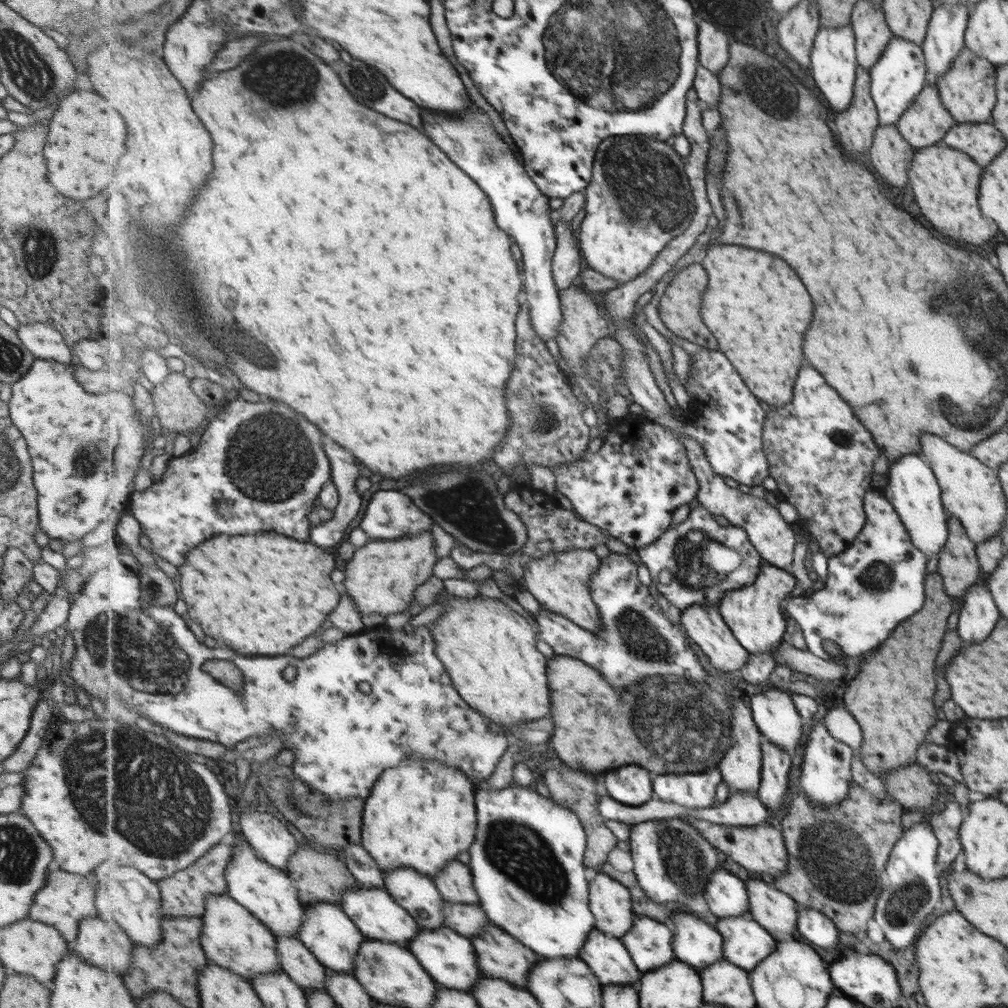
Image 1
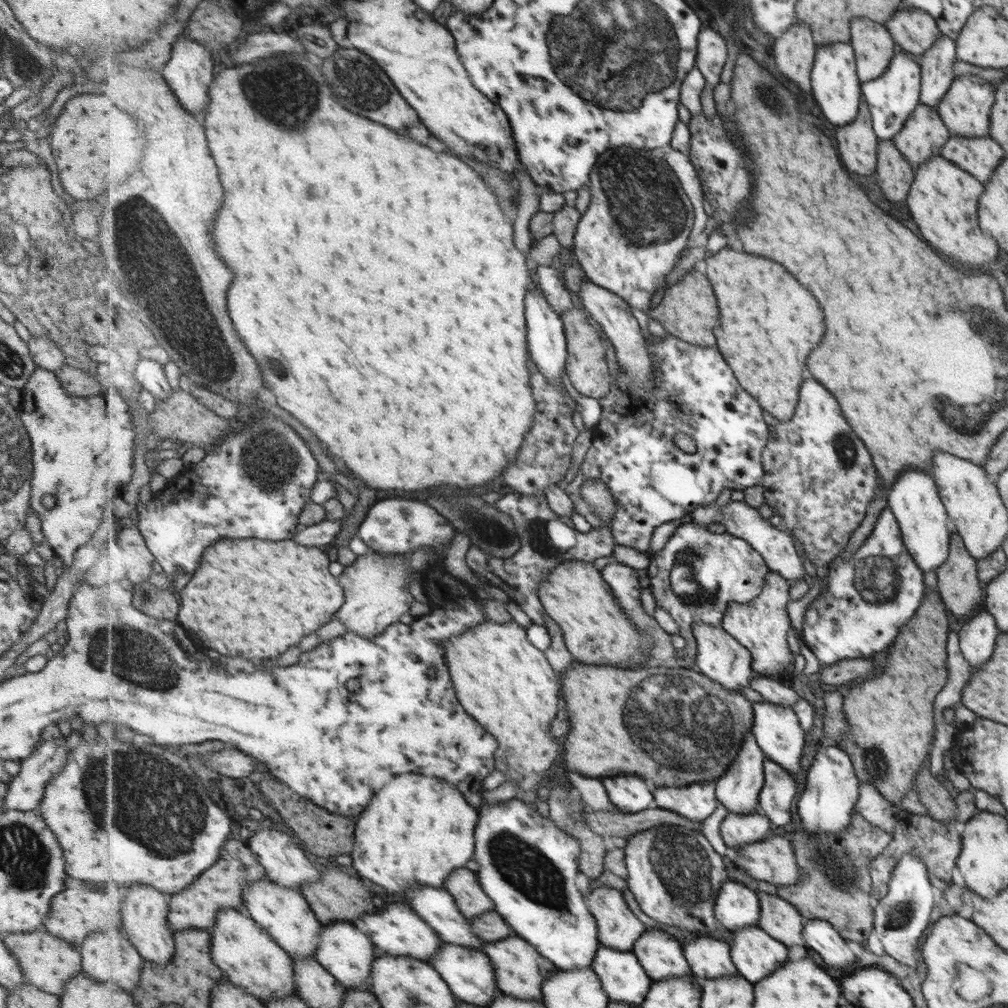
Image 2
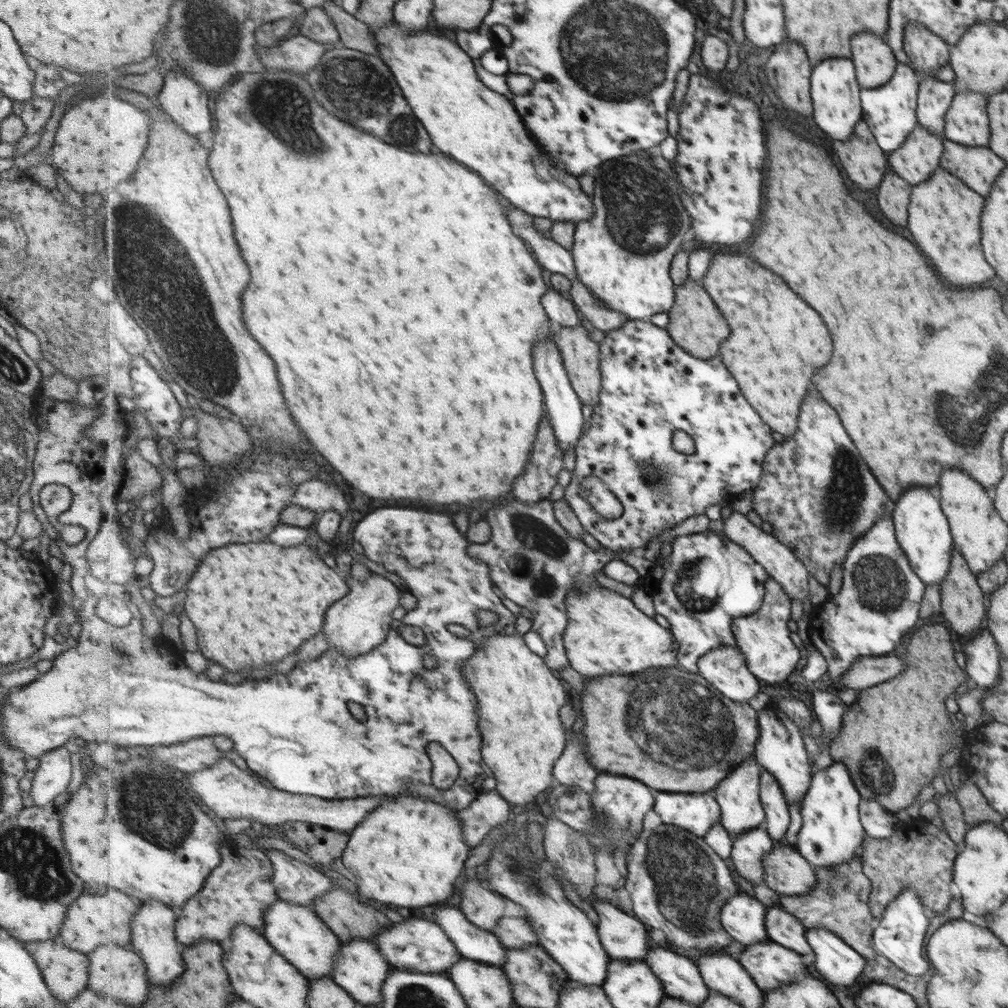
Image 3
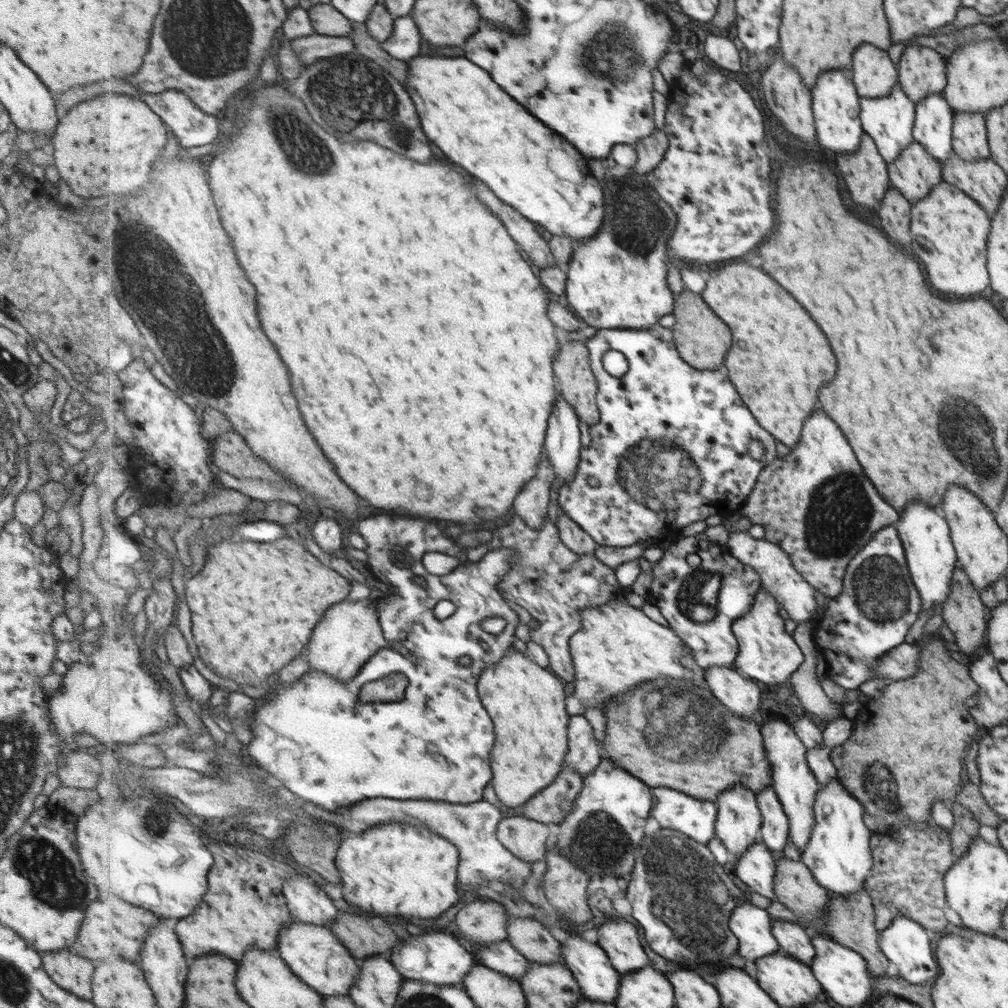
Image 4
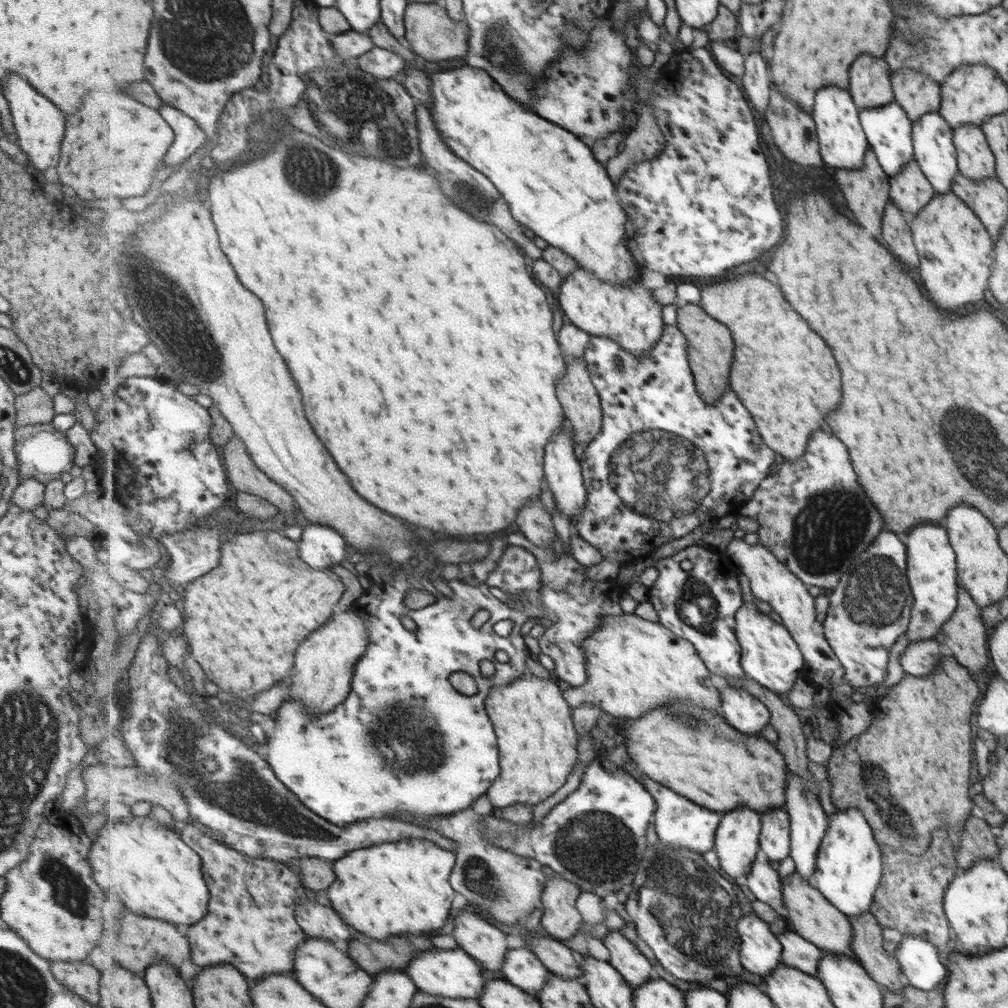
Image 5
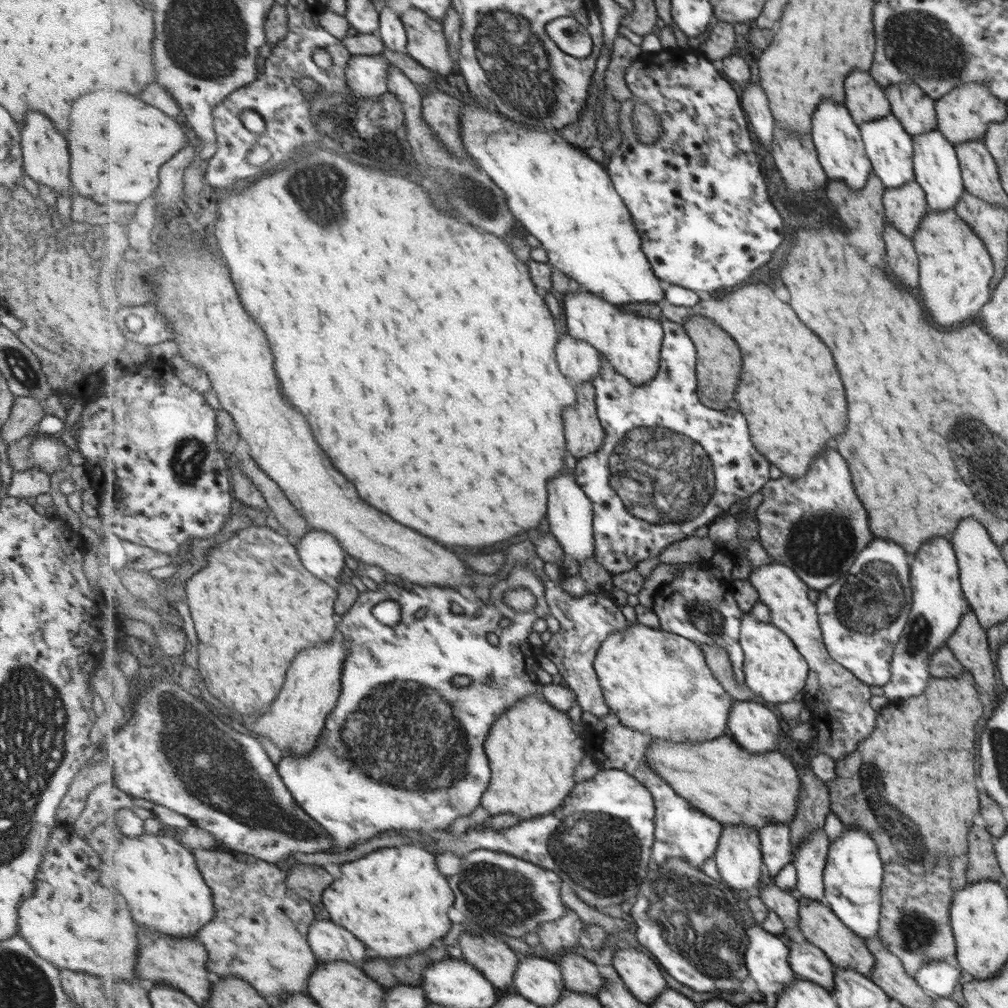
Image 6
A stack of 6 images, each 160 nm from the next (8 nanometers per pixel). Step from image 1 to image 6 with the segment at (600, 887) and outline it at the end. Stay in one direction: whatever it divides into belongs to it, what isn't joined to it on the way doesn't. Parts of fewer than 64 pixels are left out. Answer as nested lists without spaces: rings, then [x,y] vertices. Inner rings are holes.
[[[624,946],[617,948],[612,957],[612,966],[626,982],[629,990],[645,1004],[655,1003],[669,984],[655,964],[655,960],[639,952],[637,948]]]

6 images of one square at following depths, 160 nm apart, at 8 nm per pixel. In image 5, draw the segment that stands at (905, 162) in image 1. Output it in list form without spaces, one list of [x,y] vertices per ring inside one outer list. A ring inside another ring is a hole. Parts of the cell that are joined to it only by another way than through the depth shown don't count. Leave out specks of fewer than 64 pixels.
[[[895,205],[885,207],[885,232],[881,232],[883,242],[887,244],[889,252],[897,256],[907,266],[917,266],[917,254],[913,248],[912,234],[908,227],[908,219]]]

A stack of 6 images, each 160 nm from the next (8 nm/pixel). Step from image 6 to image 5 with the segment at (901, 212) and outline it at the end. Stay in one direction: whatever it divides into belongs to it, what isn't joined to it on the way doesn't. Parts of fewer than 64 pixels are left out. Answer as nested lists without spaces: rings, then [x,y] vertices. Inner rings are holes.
[[[913,160],[889,179],[889,197],[893,205],[909,219],[935,198],[935,189]]]

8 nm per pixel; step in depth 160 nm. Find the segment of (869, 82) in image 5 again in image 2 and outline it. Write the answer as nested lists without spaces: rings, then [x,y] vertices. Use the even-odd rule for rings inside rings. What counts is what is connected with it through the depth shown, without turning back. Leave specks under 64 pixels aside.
[[[867,18],[853,19],[853,38],[849,39],[855,53],[856,75],[861,81],[872,81],[879,76],[893,56],[892,36],[881,24]]]

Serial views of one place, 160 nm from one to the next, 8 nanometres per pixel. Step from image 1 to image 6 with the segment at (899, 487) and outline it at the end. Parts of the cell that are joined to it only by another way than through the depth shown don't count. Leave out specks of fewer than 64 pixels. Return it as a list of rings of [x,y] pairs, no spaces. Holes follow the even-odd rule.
[[[941,536],[929,540],[909,566],[909,584],[911,584],[911,610],[909,618],[893,649],[893,658],[889,663],[889,681],[881,687],[883,696],[889,701],[897,698],[909,698],[921,694],[931,679],[928,672],[928,660],[943,648],[947,638],[959,626],[961,616],[969,610],[968,601],[963,598],[957,582],[957,567],[953,550],[949,542]]]

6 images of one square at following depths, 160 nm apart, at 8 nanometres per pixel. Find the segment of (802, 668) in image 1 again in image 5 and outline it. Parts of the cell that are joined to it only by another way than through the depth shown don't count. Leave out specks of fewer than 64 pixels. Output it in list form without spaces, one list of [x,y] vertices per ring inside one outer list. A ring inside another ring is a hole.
[[[934,639],[911,642],[899,656],[899,664],[905,675],[921,677],[932,673],[945,650]]]

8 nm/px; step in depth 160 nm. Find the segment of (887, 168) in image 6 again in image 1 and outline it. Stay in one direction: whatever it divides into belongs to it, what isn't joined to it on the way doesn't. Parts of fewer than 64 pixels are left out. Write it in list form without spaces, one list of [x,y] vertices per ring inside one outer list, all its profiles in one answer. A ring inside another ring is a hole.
[[[893,35],[879,58],[868,70],[871,74],[871,95],[882,125],[894,125],[900,116],[914,102],[917,94],[927,85],[927,65],[923,49],[913,41]]]

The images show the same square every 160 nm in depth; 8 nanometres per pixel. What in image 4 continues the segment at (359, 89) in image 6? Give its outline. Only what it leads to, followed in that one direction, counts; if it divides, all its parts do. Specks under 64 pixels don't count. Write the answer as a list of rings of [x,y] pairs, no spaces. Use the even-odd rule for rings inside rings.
[[[411,12],[394,19],[394,33],[381,45],[391,56],[408,62],[420,54],[422,42],[419,25]]]

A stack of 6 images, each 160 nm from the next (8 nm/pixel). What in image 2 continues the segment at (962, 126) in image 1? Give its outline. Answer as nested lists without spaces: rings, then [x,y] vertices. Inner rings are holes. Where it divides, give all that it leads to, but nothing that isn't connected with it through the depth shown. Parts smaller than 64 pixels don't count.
[[[989,136],[983,138],[952,137],[940,150],[940,156],[957,168],[975,176],[983,183],[991,176],[993,169],[1004,157],[1003,149]]]

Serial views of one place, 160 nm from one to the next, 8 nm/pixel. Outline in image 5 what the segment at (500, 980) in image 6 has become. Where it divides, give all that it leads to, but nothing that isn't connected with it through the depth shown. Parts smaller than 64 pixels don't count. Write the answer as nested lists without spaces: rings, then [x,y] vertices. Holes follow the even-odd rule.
[[[463,912],[454,926],[457,946],[500,976],[509,950],[505,932],[475,912]]]

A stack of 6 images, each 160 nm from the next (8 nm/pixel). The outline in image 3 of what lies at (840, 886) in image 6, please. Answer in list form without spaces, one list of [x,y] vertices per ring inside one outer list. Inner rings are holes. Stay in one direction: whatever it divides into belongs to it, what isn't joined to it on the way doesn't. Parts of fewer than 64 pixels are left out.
[[[832,762],[812,774],[806,794],[800,800],[802,823],[794,846],[810,865],[831,870],[852,859],[861,838],[866,835],[858,817],[860,803],[859,790],[842,762]]]

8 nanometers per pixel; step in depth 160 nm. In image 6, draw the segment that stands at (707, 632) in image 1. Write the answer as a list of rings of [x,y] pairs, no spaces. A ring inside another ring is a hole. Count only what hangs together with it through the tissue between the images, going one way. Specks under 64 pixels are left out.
[[[737,700],[732,706],[728,730],[747,752],[767,754],[775,748],[779,726],[777,718],[763,704]]]

